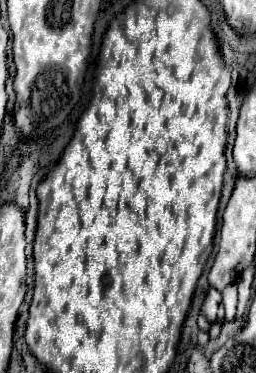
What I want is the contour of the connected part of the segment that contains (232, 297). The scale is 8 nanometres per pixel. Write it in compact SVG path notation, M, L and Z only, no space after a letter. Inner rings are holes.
M229 283L223 289L223 305L225 305L225 319L231 321L235 315L235 307L237 307L237 285Z

